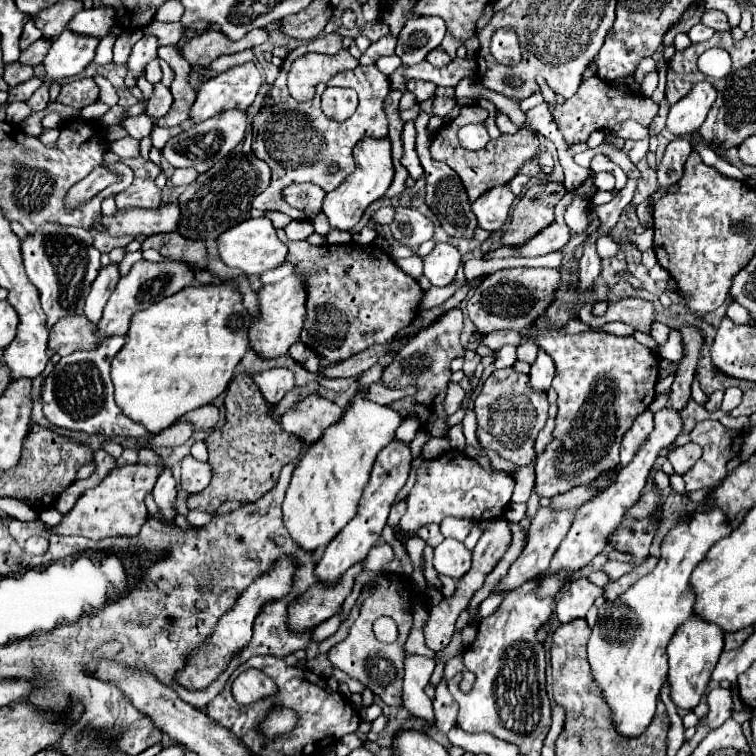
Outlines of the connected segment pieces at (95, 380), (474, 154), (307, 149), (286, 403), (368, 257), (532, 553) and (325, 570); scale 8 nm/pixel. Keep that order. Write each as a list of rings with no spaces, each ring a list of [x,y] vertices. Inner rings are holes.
[[[123,337],[107,339],[101,347],[93,351],[73,351],[53,367],[43,387],[43,413],[51,425],[65,427],[69,431],[85,431],[89,435],[99,433],[137,439],[147,435],[147,431],[139,423],[133,423],[129,417],[121,415],[121,409],[113,399],[109,367],[111,359],[119,353],[123,343],[125,343]]]
[[[479,105],[463,107],[461,115],[457,119],[443,123],[443,127],[435,133],[435,139],[433,139],[433,145],[431,145],[433,159],[447,163],[459,175],[461,183],[465,185],[469,201],[475,201],[485,191],[489,191],[489,189],[493,189],[497,185],[503,185],[509,179],[513,179],[513,175],[517,173],[517,169],[523,167],[523,163],[531,161],[535,157],[535,153],[539,151],[539,141],[537,141],[537,137],[535,137],[535,133],[531,129],[521,129],[517,135],[503,135],[501,139],[497,139],[495,149],[483,149],[481,153],[479,151],[467,151],[467,149],[463,149],[459,145],[459,139],[457,139],[459,127],[463,127],[467,123],[485,121],[487,115],[489,113],[483,107],[479,107]]]
[[[329,35],[317,37],[297,49],[293,49],[283,65],[281,65],[281,73],[273,83],[271,89],[271,103],[273,105],[265,105],[259,115],[255,115],[253,119],[253,153],[263,159],[269,167],[271,167],[271,183],[269,187],[255,197],[253,207],[261,209],[261,211],[281,211],[285,215],[289,215],[293,220],[306,219],[306,215],[298,209],[290,209],[283,199],[281,199],[281,191],[285,185],[291,183],[315,183],[319,185],[317,179],[321,179],[321,189],[323,191],[333,191],[337,187],[337,181],[341,183],[347,175],[351,175],[351,171],[355,169],[353,161],[351,161],[351,151],[353,147],[365,139],[383,139],[389,135],[389,121],[387,115],[383,111],[383,101],[389,95],[391,87],[391,79],[381,73],[377,69],[377,65],[371,67],[355,67],[355,71],[341,71],[335,77],[331,77],[325,84],[317,85],[317,93],[315,99],[307,101],[307,103],[299,103],[293,97],[289,97],[289,89],[287,89],[287,71],[291,67],[291,63],[313,51],[313,53],[323,53],[323,55],[337,55],[341,51],[341,41],[343,39],[329,39]],[[327,85],[337,85],[337,87],[351,87],[357,91],[359,95],[359,107],[357,111],[345,119],[345,121],[333,121],[329,119],[321,109],[321,96]],[[335,161],[339,165],[339,171],[335,175],[327,173],[329,163]]]
[[[237,375],[225,393],[225,409],[227,409],[227,423],[219,429],[215,429],[207,439],[207,451],[211,465],[213,479],[211,483],[197,495],[189,495],[187,507],[197,511],[215,513],[217,507],[225,501],[257,501],[263,497],[269,489],[275,487],[279,479],[279,471],[283,465],[295,461],[301,453],[301,443],[295,435],[285,433],[281,425],[275,421],[275,417],[287,413],[291,407],[295,407],[301,399],[307,395],[317,393],[317,383],[311,383],[309,387],[293,389],[285,395],[285,399],[275,407],[275,415],[269,415],[267,403],[263,401],[263,395],[259,387],[253,383],[249,375]]]
[[[277,229],[278,238],[287,245],[289,253],[287,259],[293,263],[295,273],[299,273],[305,281],[307,289],[307,315],[303,319],[303,329],[299,335],[299,341],[305,343],[309,349],[313,349],[325,363],[337,363],[343,359],[349,359],[351,355],[379,343],[389,343],[397,331],[407,327],[417,311],[419,303],[425,295],[425,291],[419,287],[419,283],[401,271],[401,267],[389,257],[389,253],[371,243],[347,243],[347,245],[309,245],[307,241],[291,241],[287,239],[284,229]]]
[[[541,507],[537,511],[537,515],[531,521],[531,527],[527,531],[527,545],[523,547],[521,555],[515,559],[515,563],[509,567],[507,575],[493,587],[491,593],[507,593],[511,589],[517,589],[521,583],[525,583],[525,579],[531,579],[535,575],[539,575],[541,571],[545,571],[545,567],[549,567],[549,559],[553,557],[553,551],[559,547],[561,539],[567,535],[569,531],[569,523],[573,521],[575,511],[549,511],[549,507]]]
[[[391,441],[387,447],[383,447],[375,459],[375,465],[371,469],[371,477],[369,483],[363,489],[361,501],[359,501],[359,509],[357,515],[341,529],[341,533],[327,545],[321,561],[315,567],[315,577],[321,585],[335,585],[341,581],[341,577],[345,575],[345,571],[349,567],[353,567],[355,563],[365,561],[369,549],[379,541],[381,531],[387,523],[387,515],[389,509],[397,497],[397,493],[403,489],[403,485],[407,483],[409,477],[409,467],[411,467],[411,453],[409,453],[409,445],[401,445],[399,441]]]

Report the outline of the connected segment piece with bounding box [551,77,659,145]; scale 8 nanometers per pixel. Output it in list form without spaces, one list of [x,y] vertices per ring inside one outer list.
[[[589,77],[583,81],[583,85],[577,89],[577,93],[571,99],[567,99],[563,105],[555,103],[551,107],[551,111],[553,111],[553,117],[557,119],[557,125],[561,127],[563,135],[565,135],[567,143],[573,145],[573,143],[585,143],[591,131],[603,129],[603,127],[613,127],[625,119],[635,119],[643,127],[649,127],[649,123],[653,121],[653,117],[659,111],[659,105],[645,95],[623,93],[599,77]]]

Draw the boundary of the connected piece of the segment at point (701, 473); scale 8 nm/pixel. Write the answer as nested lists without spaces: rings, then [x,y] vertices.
[[[705,420],[691,431],[691,441],[703,449],[703,455],[683,479],[689,491],[697,491],[715,487],[727,475],[727,463],[741,453],[744,438],[741,431],[722,426],[719,421]]]

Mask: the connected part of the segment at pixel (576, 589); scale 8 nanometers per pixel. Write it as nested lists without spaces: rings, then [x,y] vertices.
[[[585,577],[571,581],[571,587],[556,600],[555,613],[561,623],[585,617],[587,609],[601,597],[601,587],[595,587]]]

